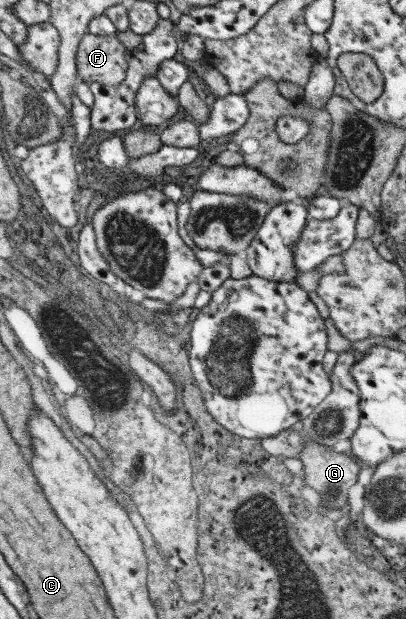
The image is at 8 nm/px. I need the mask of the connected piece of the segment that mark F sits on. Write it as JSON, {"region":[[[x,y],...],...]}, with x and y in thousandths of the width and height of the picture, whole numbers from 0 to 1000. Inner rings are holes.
{"region":[[[214,52],[190,74],[185,107],[200,134],[293,139],[313,124],[310,74],[286,55],[239,58]]]}

